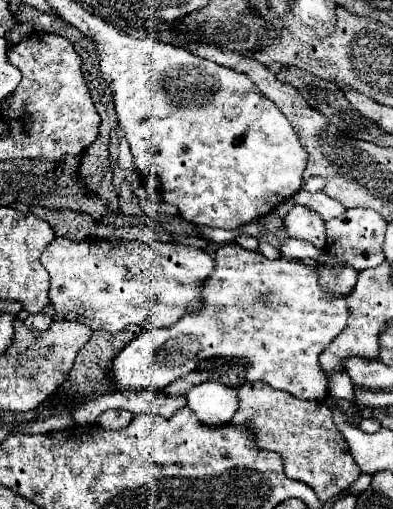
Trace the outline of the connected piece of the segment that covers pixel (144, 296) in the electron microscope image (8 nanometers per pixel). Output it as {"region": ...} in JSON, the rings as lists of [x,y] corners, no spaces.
{"region":[[[55,237],[43,251],[41,263],[51,275],[49,303],[55,309],[55,319],[79,321],[109,333],[117,333],[127,325],[137,325],[143,331],[171,327],[185,313],[199,311],[199,287],[215,269],[213,257],[201,249],[173,241],[145,243],[137,239],[71,241]]]}

